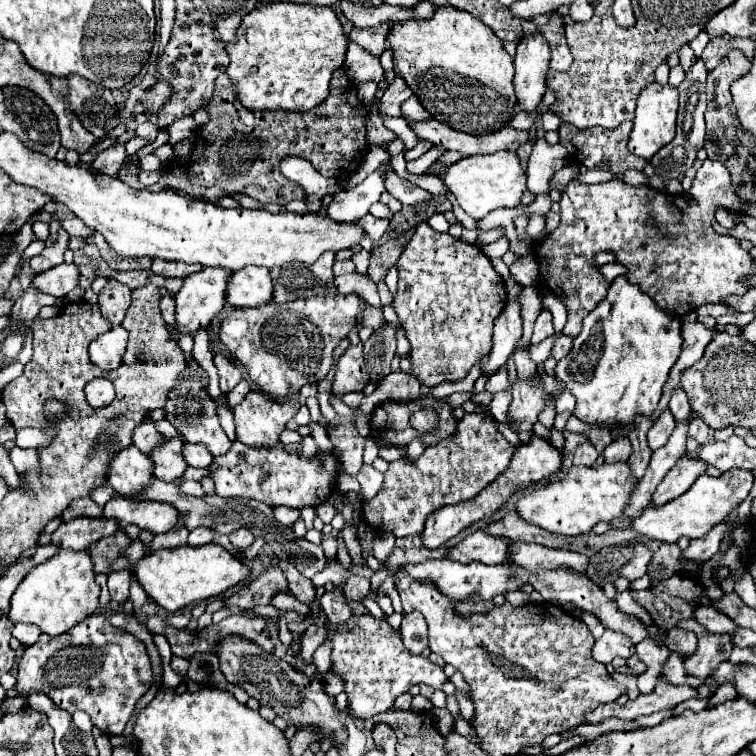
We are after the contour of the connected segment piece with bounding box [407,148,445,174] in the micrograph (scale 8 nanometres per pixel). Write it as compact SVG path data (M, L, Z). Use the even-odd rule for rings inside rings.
M431 148L431 150L425 152L423 156L419 156L417 160L407 162L407 170L409 170L411 174L423 174L423 172L429 170L429 166L431 166L443 152L445 152L443 148Z

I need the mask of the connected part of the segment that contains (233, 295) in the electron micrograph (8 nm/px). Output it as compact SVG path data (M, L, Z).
M245 266L229 278L227 302L235 308L265 306L273 300L273 280L267 268Z

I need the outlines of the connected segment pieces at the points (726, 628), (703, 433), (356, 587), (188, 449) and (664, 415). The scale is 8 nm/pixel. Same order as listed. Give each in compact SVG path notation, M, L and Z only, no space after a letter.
M699 606L695 610L695 618L709 630L715 634L733 634L739 626L721 610L713 608L713 606Z
M693 418L693 420L689 422L687 436L689 436L689 438L693 438L693 440L697 440L699 444L705 444L705 442L709 440L709 426L707 426L703 420Z
M349 578L345 588L343 588L343 596L349 602L363 602L369 596L369 580L367 578Z
M183 442L183 458L189 466L195 466L195 468L207 468L213 462L213 456L209 454L209 450L193 442Z
M663 410L663 412L661 412L661 416L655 420L653 428L651 428L651 430L649 430L649 434L647 434L647 438L649 438L649 448L651 448L651 450L663 448L663 446L667 444L669 436L673 434L675 426L677 426L677 424L675 424L673 414L671 414L669 410Z

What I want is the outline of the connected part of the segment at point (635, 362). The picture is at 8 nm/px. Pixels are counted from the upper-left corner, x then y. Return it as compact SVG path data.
M617 276L603 302L583 318L583 328L579 336L573 340L571 352L557 362L555 374L565 382L567 390L577 398L575 416L583 422L599 422L599 424L631 424L635 414L651 414L661 398L661 388L669 376L669 370L679 358L683 344L681 322L679 316L659 308L655 300L643 292L639 286L631 284L625 276Z

